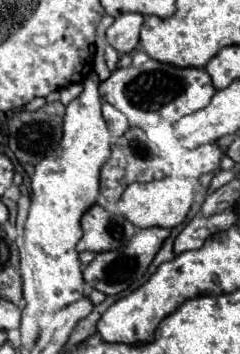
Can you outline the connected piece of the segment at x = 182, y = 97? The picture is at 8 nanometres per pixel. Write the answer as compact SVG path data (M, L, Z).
M135 52L133 54L133 64L129 68L117 68L107 82L99 84L101 98L109 104L113 104L117 110L125 112L131 122L137 122L137 114L143 114L141 122L147 122L147 114L151 114L155 120L167 120L167 122L177 122L179 118L193 114L201 108L205 108L211 98L215 96L215 88L211 82L211 76L203 68L177 68L171 64L157 62L149 58L145 52Z

